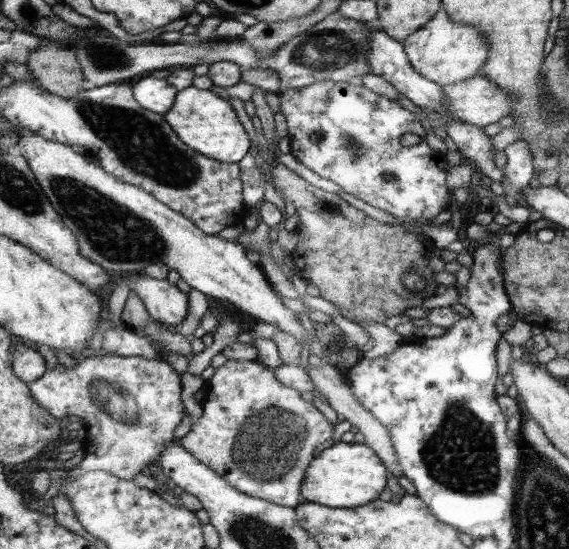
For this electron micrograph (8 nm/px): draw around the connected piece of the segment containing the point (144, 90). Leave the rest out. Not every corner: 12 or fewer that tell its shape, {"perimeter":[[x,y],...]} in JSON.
{"perimeter":[[140,79],[132,90],[142,107],[162,115],[179,92],[167,79]]}

